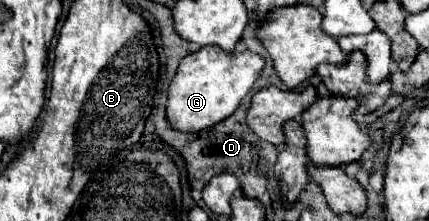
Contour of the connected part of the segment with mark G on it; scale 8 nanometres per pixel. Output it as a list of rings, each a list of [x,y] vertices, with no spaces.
[[[204,46],[188,54],[168,90],[168,122],[180,132],[206,130],[236,112],[244,96],[252,90],[254,82],[264,70],[264,58],[250,50],[224,52],[220,46]]]

